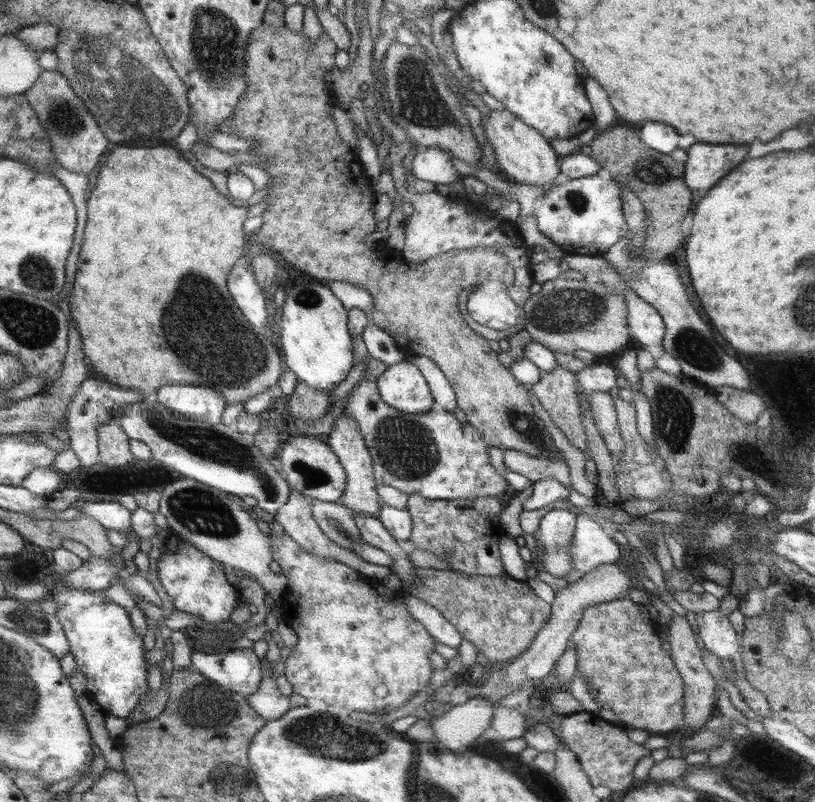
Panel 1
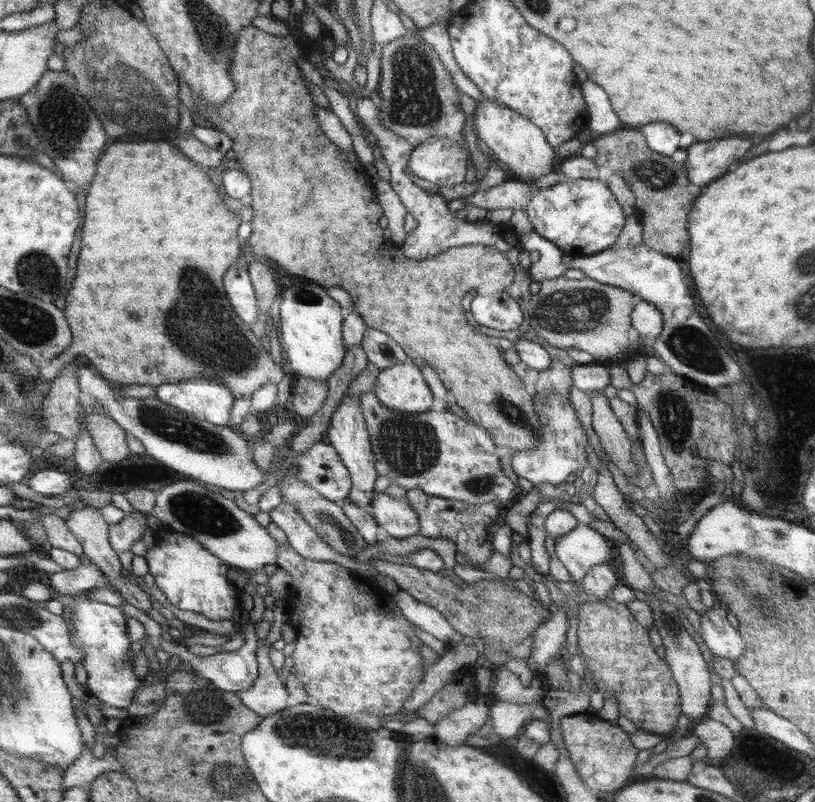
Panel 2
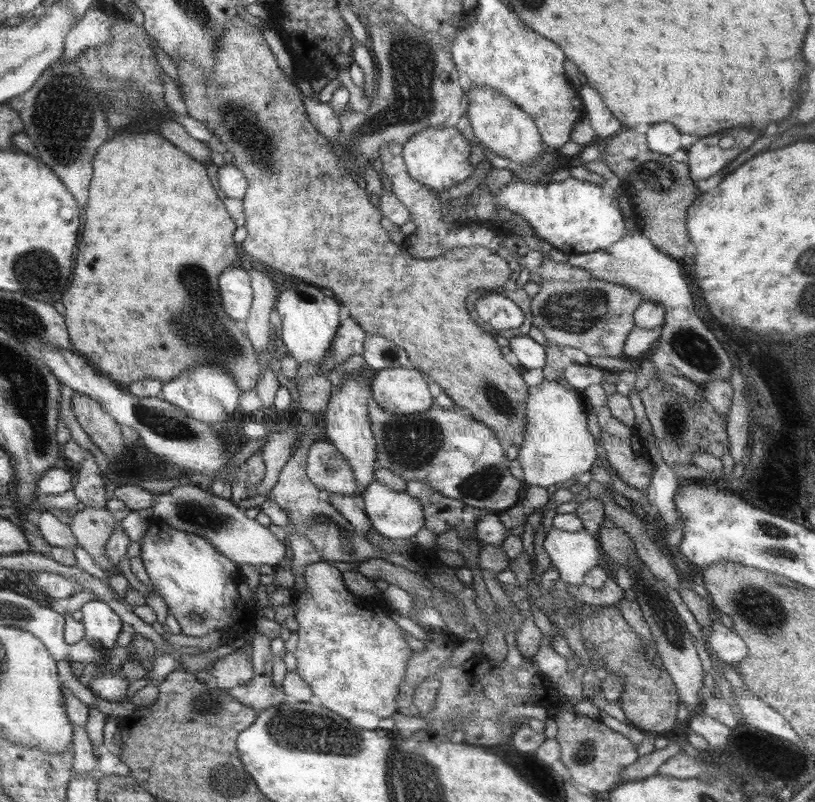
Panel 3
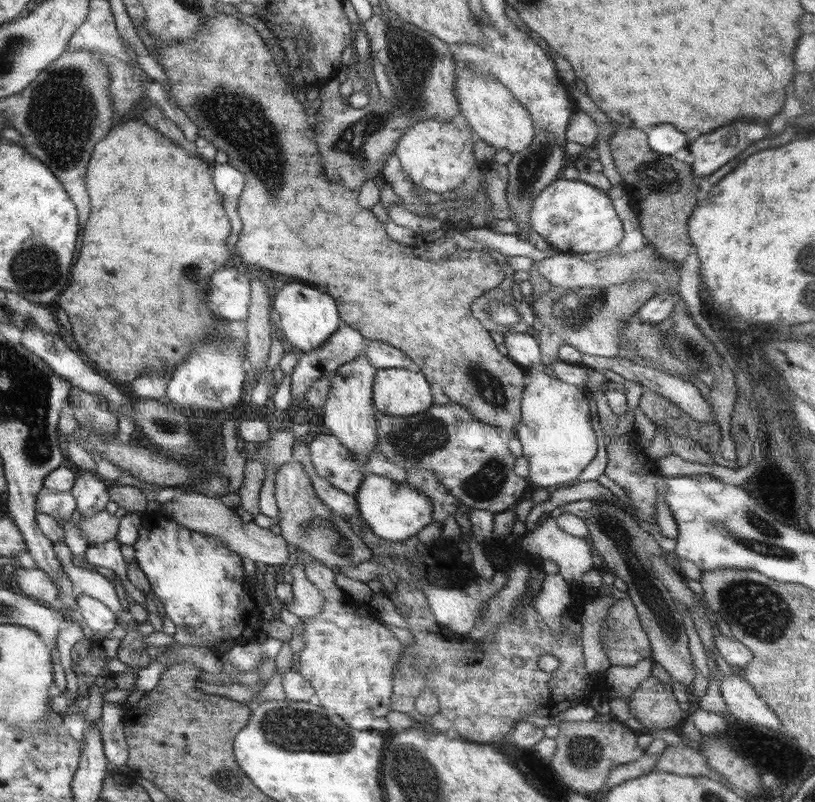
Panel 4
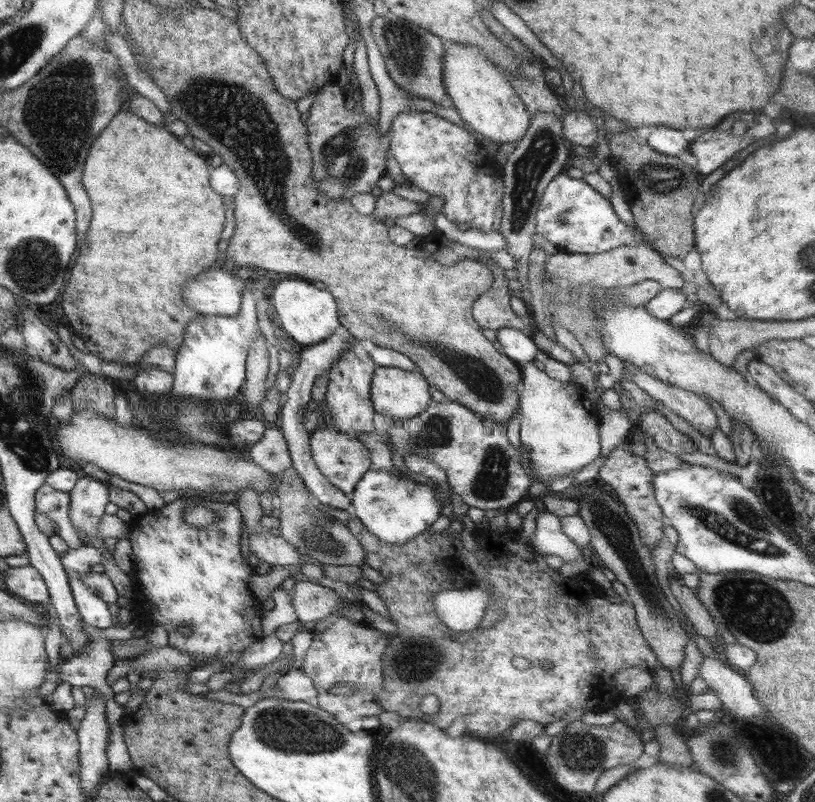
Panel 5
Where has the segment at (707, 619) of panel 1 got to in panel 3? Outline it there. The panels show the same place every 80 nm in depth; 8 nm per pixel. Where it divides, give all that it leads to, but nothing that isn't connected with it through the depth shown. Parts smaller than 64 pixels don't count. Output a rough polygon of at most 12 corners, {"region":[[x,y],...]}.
{"region":[[713,617],[707,642],[732,666],[745,662],[749,648],[732,628]]}

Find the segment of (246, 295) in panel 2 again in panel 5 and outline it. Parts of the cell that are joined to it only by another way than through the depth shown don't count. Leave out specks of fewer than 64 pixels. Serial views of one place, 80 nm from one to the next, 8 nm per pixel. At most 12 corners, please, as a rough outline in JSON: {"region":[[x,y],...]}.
{"region":[[215,267],[183,288],[202,315],[236,316],[244,282]]}

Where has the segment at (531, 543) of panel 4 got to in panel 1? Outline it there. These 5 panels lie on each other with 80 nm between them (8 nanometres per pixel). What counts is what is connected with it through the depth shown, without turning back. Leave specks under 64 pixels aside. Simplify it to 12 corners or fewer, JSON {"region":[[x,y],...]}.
{"region":[[580,515],[569,554],[586,575],[616,563],[620,545]]}

